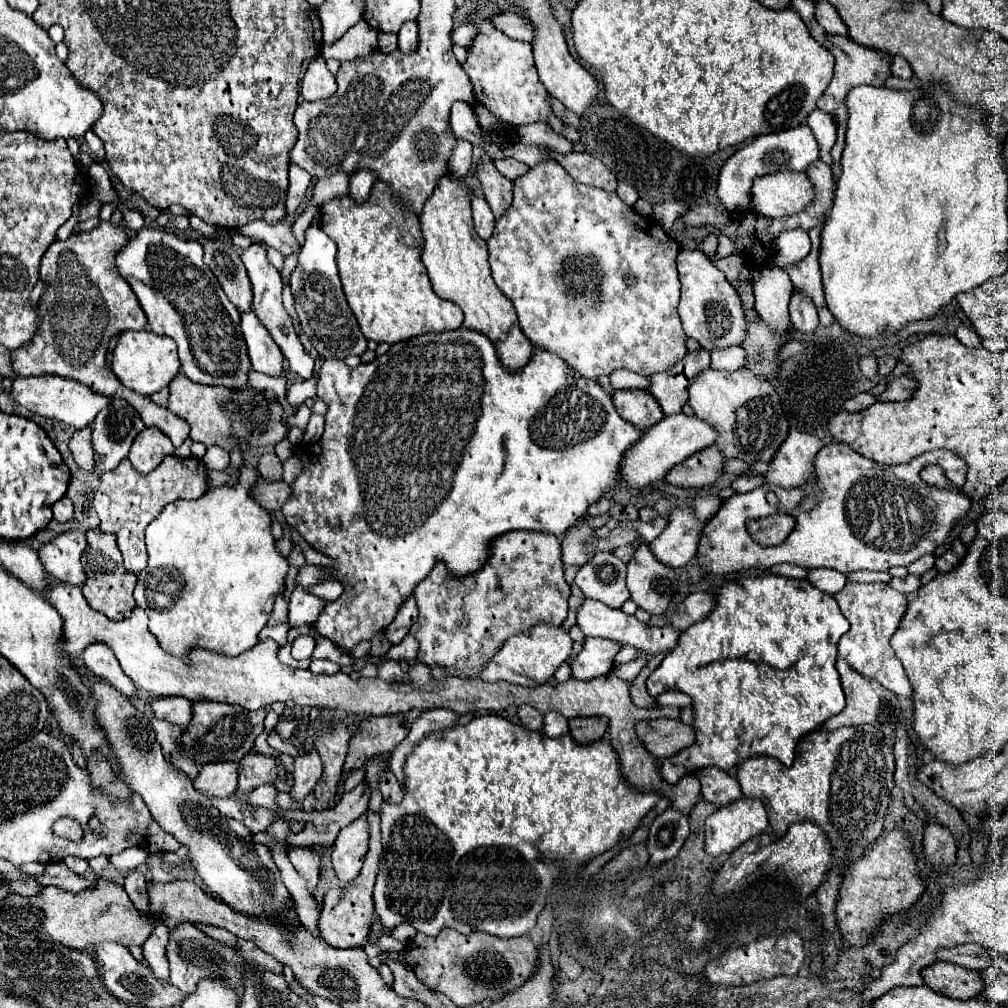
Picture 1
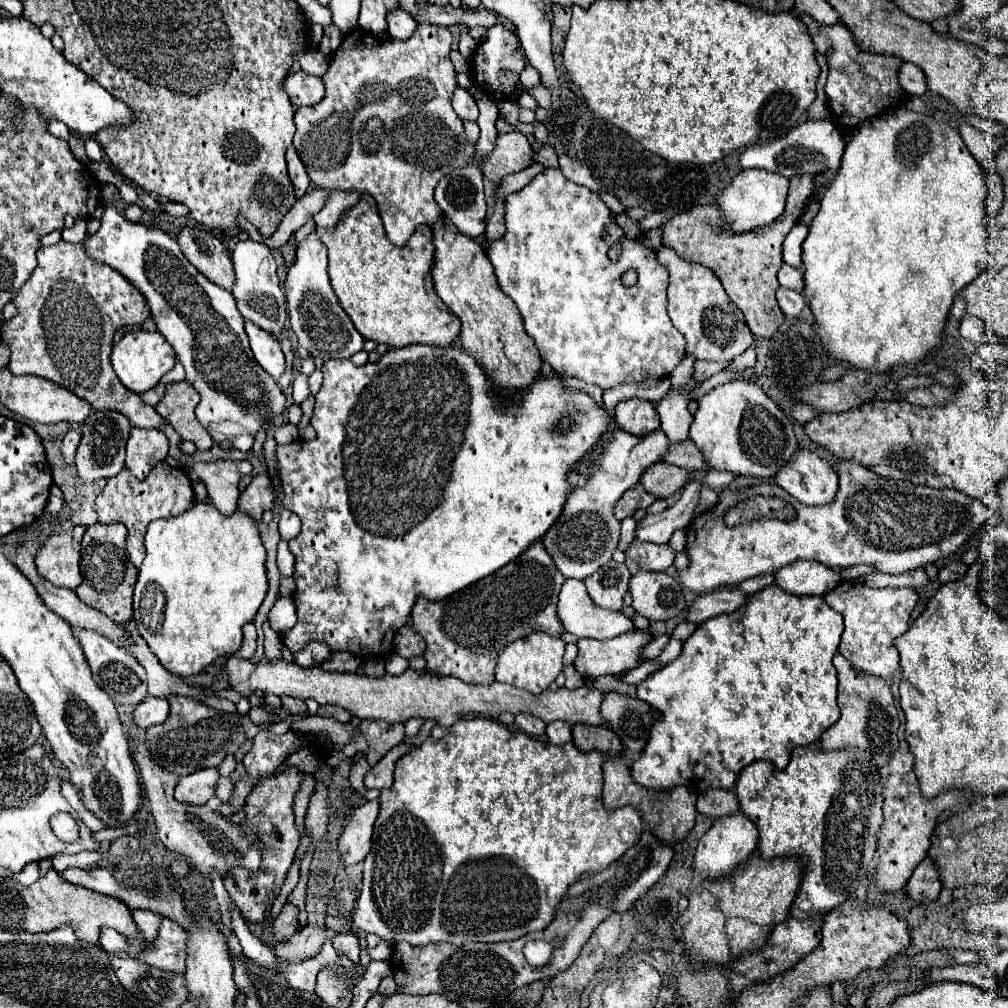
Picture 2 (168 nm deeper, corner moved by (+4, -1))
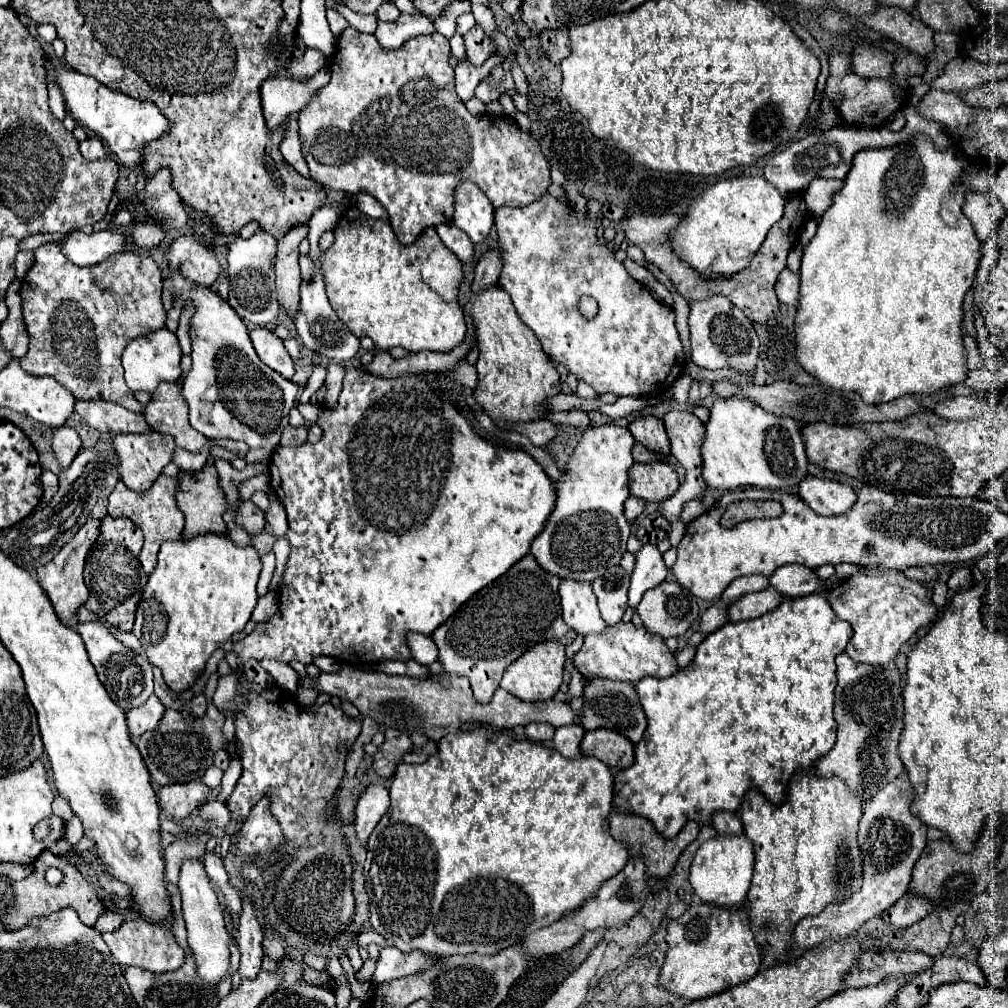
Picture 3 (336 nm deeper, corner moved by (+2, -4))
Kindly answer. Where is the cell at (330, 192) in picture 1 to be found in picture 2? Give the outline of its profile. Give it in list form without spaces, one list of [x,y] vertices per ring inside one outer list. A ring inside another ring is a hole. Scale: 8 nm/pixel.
[[[314,188],[314,190],[308,190],[302,198],[296,200],[296,204],[290,208],[290,212],[282,218],[278,230],[266,238],[264,242],[270,246],[270,248],[278,248],[278,244],[286,244],[290,240],[290,236],[302,226],[306,224],[306,220],[310,220],[316,212],[320,212],[326,204],[330,196],[330,190],[324,190],[324,188]]]

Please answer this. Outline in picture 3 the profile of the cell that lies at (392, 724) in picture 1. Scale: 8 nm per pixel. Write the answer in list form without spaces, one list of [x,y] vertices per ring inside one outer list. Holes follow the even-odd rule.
[[[386,729],[386,741],[380,747],[380,751],[374,755],[374,771],[384,777],[390,779],[398,767],[398,763],[402,761],[404,753],[410,753],[414,749],[410,737],[406,731],[400,729]]]

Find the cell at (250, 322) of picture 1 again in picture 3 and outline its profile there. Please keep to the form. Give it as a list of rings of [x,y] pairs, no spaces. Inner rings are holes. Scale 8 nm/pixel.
[[[258,327],[250,331],[250,339],[254,343],[254,349],[258,353],[258,357],[272,367],[274,371],[278,371],[284,377],[292,377],[294,375],[294,363],[288,355],[288,351],[282,345],[282,339],[278,339],[270,329]]]

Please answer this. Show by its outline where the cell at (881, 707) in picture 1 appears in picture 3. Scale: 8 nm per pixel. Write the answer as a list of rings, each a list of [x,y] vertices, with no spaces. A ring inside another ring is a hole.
[[[840,653],[836,657],[836,667],[838,667],[838,685],[836,685],[836,699],[834,699],[834,719],[838,723],[838,739],[834,747],[830,749],[828,755],[824,755],[818,765],[816,765],[816,775],[820,777],[840,777],[848,785],[848,789],[858,795],[860,799],[868,801],[872,799],[886,783],[896,779],[902,771],[904,765],[898,759],[898,739],[902,733],[902,679],[894,663],[882,667],[882,665],[868,665],[868,663],[856,663],[852,661],[846,653]]]

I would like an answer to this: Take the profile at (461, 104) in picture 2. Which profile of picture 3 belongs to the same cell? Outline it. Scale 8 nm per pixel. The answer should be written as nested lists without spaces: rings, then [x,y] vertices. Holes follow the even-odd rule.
[[[468,57],[460,59],[458,65],[454,67],[456,71],[456,91],[462,101],[468,101],[474,95],[474,89],[478,83],[488,75],[488,71],[496,65],[496,59],[488,59],[482,67],[476,67],[468,61]]]

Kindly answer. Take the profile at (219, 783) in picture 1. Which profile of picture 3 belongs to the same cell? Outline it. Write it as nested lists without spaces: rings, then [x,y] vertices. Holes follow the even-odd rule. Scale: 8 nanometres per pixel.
[[[202,781],[182,783],[182,785],[176,783],[176,785],[160,787],[158,799],[160,799],[160,807],[166,813],[166,817],[184,819],[208,799],[208,793],[210,789]]]

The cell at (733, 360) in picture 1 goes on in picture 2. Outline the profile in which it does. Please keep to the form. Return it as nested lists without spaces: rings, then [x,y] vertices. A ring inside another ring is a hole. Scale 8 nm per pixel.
[[[696,360],[694,364],[694,376],[698,382],[708,380],[710,376],[714,376],[716,372],[722,372],[728,368],[730,362],[712,362],[712,360]]]

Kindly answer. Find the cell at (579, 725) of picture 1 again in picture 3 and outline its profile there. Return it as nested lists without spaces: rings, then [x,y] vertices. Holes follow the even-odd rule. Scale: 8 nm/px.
[[[610,729],[588,731],[580,745],[584,755],[596,757],[610,769],[620,771],[634,763],[634,745],[624,735]]]

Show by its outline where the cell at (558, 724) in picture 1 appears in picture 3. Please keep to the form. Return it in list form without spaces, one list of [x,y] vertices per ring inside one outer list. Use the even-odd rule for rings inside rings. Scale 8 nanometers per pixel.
[[[574,723],[574,725],[564,725],[564,727],[558,727],[556,729],[556,735],[554,735],[554,749],[562,755],[562,757],[568,757],[568,759],[576,759],[582,755],[580,751],[580,741],[584,737],[584,727]]]

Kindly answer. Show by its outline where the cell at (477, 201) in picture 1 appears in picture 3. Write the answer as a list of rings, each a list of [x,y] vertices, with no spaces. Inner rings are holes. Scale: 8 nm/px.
[[[472,181],[460,183],[454,197],[456,213],[452,223],[462,229],[474,243],[484,241],[494,223],[494,207],[488,197]]]

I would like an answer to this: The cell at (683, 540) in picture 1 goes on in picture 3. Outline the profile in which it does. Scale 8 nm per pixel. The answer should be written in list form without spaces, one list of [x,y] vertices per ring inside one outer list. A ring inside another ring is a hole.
[[[644,545],[640,553],[636,555],[636,569],[631,575],[630,586],[628,589],[628,606],[638,607],[642,595],[648,589],[658,587],[666,579],[666,565],[662,559],[662,553],[654,545]]]

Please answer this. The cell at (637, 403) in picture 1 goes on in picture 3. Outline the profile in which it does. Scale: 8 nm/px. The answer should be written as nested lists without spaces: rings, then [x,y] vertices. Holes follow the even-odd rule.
[[[638,417],[630,427],[630,433],[638,443],[642,443],[648,451],[656,453],[658,457],[670,455],[670,441],[666,437],[666,429],[662,419],[658,417]]]

